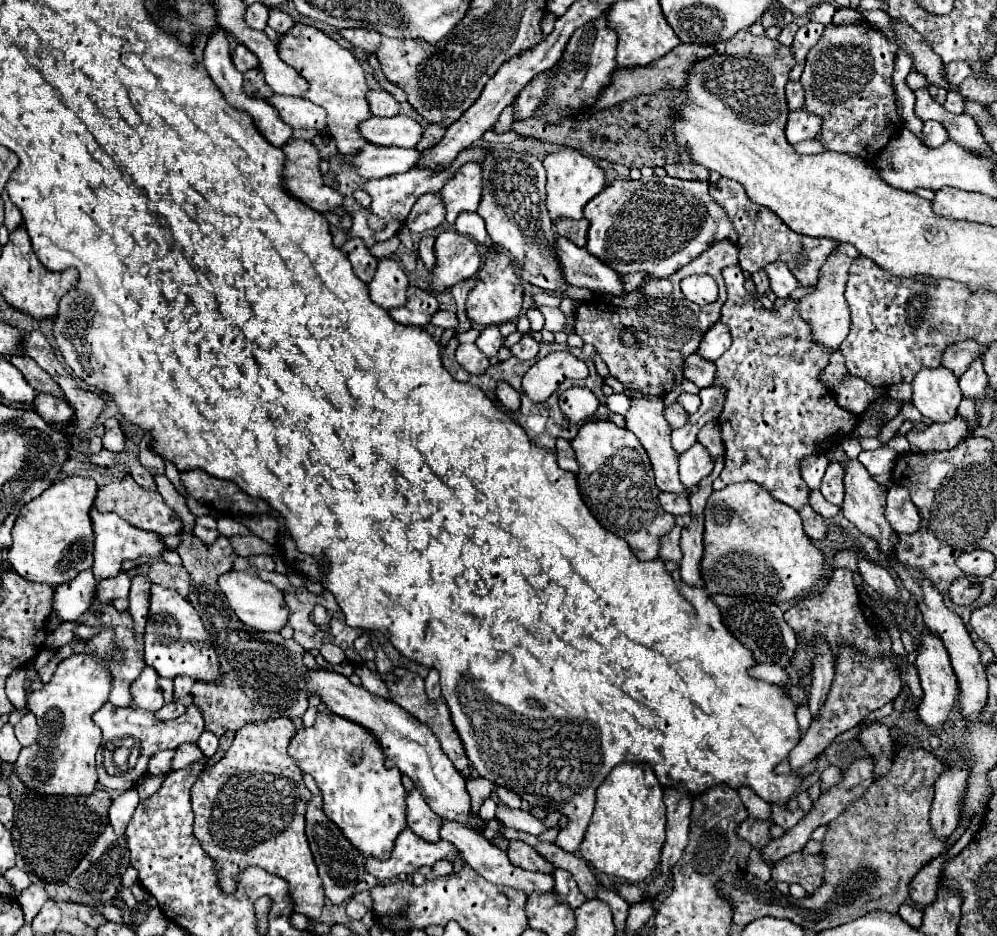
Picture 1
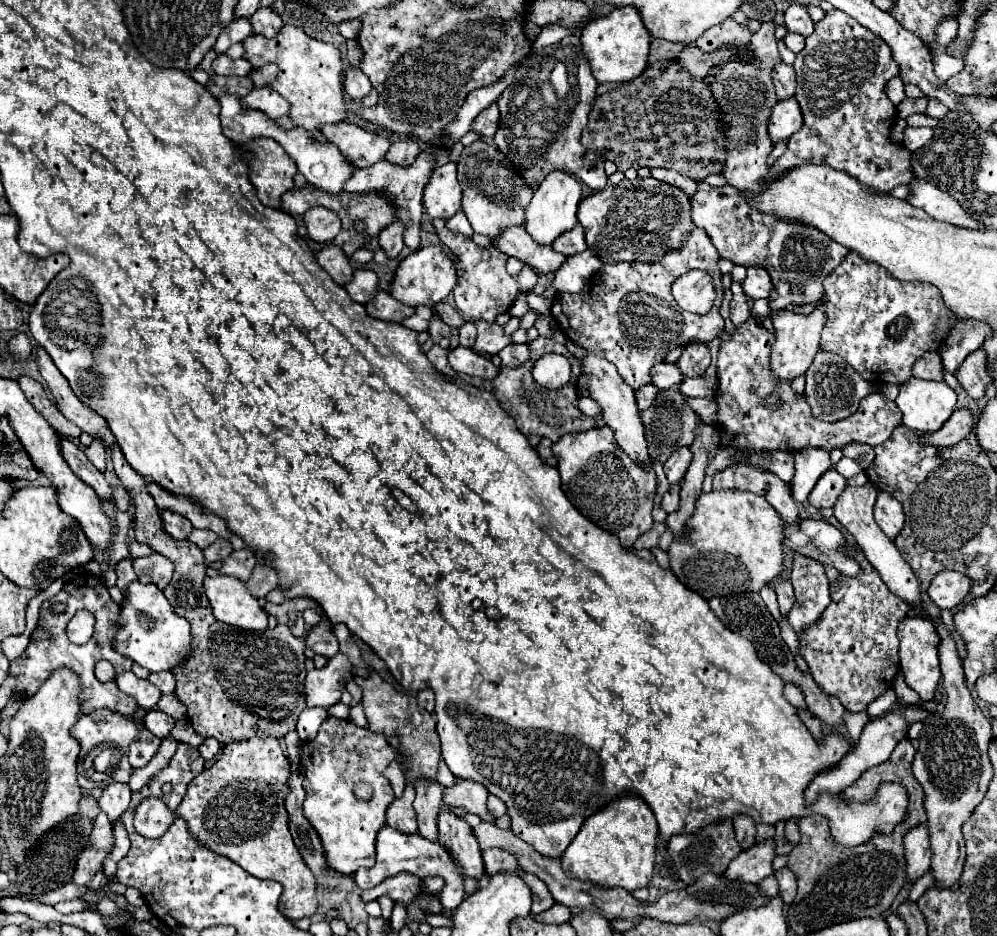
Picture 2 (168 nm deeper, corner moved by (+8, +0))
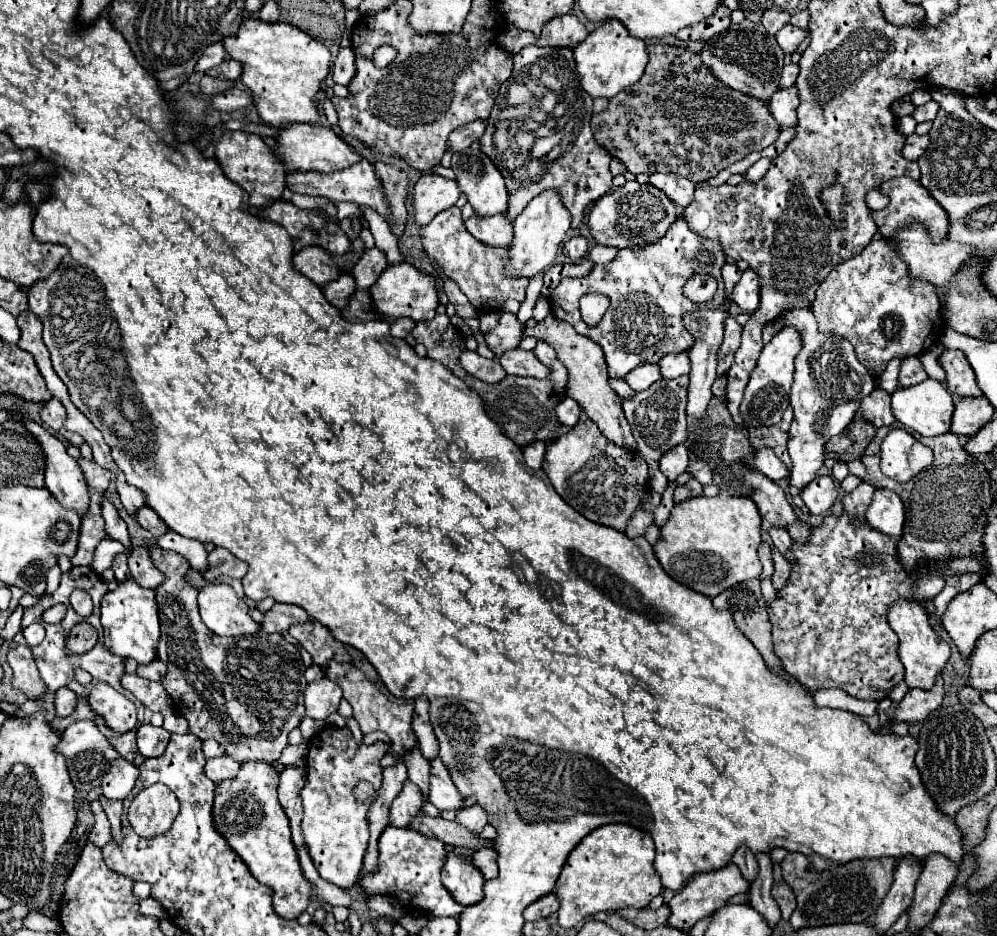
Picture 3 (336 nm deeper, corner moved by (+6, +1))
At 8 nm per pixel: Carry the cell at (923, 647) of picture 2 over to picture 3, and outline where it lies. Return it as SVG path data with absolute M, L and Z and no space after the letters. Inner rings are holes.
M898 599L892 607L888 607L886 613L888 625L896 631L898 639L900 639L900 661L906 667L906 677L904 681L910 687L920 687L920 689L930 689L934 685L936 675L944 669L948 657L950 657L950 647L948 643L932 629L930 625L930 615L926 611L926 607L916 601L916 599Z

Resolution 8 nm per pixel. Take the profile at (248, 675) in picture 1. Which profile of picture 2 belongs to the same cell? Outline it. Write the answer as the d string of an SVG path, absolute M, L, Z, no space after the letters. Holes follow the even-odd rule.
M38 348L38 368L48 384L50 392L56 398L58 408L64 412L68 420L72 420L82 432L88 432L92 438L102 440L106 446L112 446L114 470L126 486L130 498L136 504L136 540L150 544L158 554L166 556L174 564L174 578L164 590L170 604L176 608L176 614L184 616L192 626L192 656L188 656L186 664L174 668L176 676L176 696L186 704L188 718L194 730L202 738L216 738L222 744L232 740L248 740L252 736L276 736L282 738L288 730L296 728L298 714L306 708L304 702L304 640L292 636L290 628L278 624L274 630L264 632L248 632L242 628L232 628L230 624L218 622L212 614L212 606L204 596L204 578L208 564L204 560L202 548L192 544L190 540L174 540L166 530L160 518L160 510L156 508L152 496L146 492L144 476L130 468L124 460L120 448L114 442L114 436L106 424L106 420L94 412L90 406L82 404L80 398L74 396L68 380L56 368L52 358Z

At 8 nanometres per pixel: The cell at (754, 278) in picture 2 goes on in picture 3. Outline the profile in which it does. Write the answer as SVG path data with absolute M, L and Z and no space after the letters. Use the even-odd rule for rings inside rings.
M746 269L740 281L734 285L732 301L746 313L752 313L758 307L758 275Z

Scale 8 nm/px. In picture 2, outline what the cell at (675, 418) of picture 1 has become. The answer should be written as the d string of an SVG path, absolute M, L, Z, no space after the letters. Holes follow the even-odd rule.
M648 384L648 386L640 388L640 390L636 390L636 402L638 402L638 408L640 408L640 410L648 410L648 408L654 404L658 392L660 392L660 390L654 388L654 384Z

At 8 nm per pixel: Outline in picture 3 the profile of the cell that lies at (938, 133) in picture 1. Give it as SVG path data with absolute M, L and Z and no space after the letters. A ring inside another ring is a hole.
M916 133L908 135L906 137L906 145L902 149L902 157L908 159L908 161L918 161L924 155L928 143L930 143L928 135L916 135Z

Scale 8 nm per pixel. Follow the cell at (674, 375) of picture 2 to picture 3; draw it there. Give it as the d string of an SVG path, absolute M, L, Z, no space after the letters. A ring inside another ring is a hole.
M646 363L636 367L634 371L630 371L624 381L634 389L634 391L644 391L646 387L650 387L654 381L660 381L662 377L658 375L658 365L654 363Z

